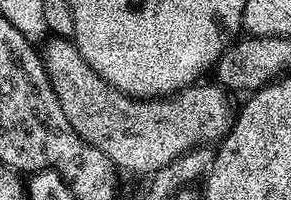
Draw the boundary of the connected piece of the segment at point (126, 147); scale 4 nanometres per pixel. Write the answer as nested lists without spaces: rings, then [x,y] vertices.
[[[70,37],[50,38],[41,46],[41,57],[49,84],[53,92],[57,92],[57,104],[61,104],[61,112],[65,112],[65,120],[73,124],[73,132],[77,132],[81,140],[105,152],[120,171],[153,176],[190,150],[218,144],[230,134],[236,111],[233,106],[231,110],[232,95],[224,87],[196,84],[162,98],[129,98],[89,68]]]

